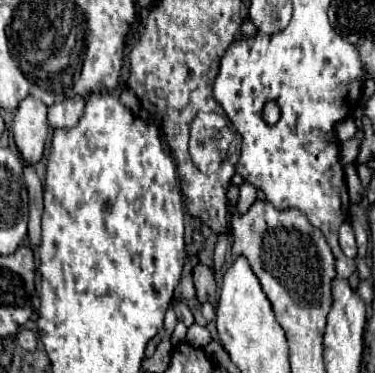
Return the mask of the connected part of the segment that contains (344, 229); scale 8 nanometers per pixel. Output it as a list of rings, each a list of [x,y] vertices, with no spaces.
[[[343,223],[343,225],[341,225],[341,229],[339,229],[339,243],[341,243],[343,253],[345,253],[349,259],[355,259],[355,257],[357,257],[355,233],[353,233],[353,227],[351,227],[349,223]]]

